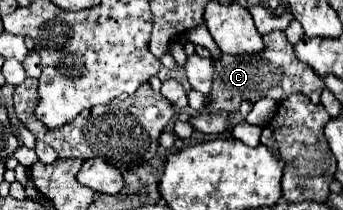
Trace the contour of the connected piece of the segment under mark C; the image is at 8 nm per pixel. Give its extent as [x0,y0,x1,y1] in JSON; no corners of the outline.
[208,30,324,112]

